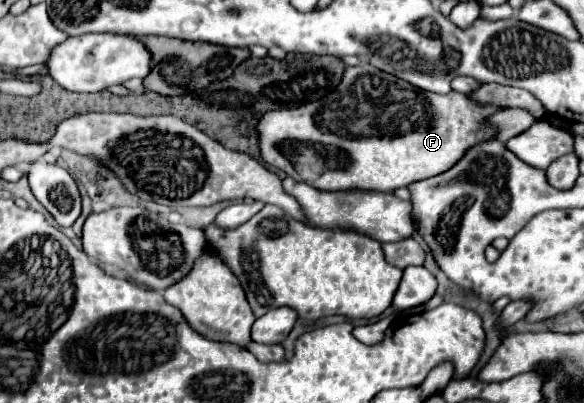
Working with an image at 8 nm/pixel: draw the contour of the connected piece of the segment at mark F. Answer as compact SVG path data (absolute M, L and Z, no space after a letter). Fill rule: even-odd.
M358 64L344 70L340 86L336 86L336 90L326 98L302 104L298 108L270 110L262 114L256 124L256 134L260 140L262 160L284 170L298 182L306 182L318 190L360 188L392 192L394 188L408 186L410 182L446 172L464 156L470 146L494 138L494 130L482 122L496 110L498 108L480 106L460 92L450 92L444 96L424 92L370 64Z

